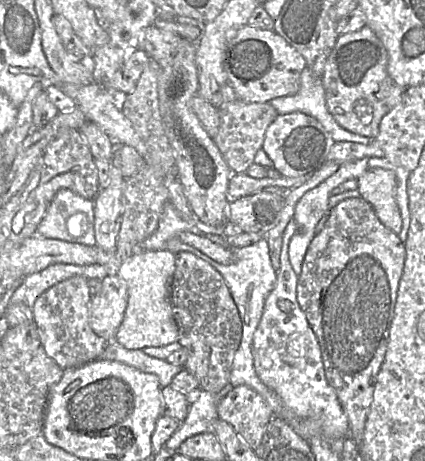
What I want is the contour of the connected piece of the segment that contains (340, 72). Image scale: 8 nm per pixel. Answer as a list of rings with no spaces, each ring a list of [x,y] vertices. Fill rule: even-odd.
[[[368,25],[358,31],[338,36],[335,46],[326,61],[321,79],[326,93],[328,110],[341,127],[370,139],[377,137],[382,118],[400,102],[406,90],[390,77],[387,66],[387,50]]]

